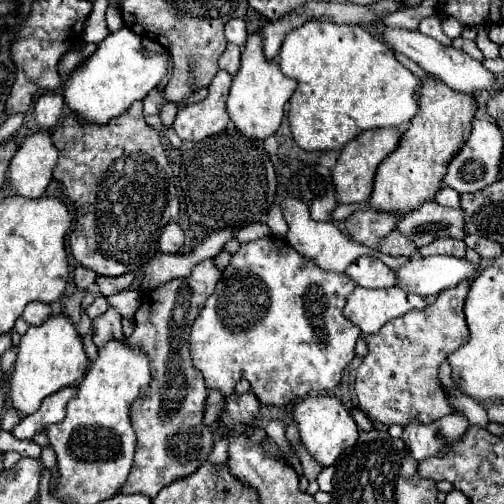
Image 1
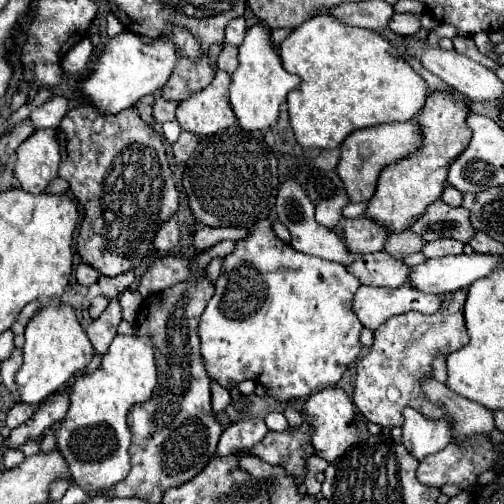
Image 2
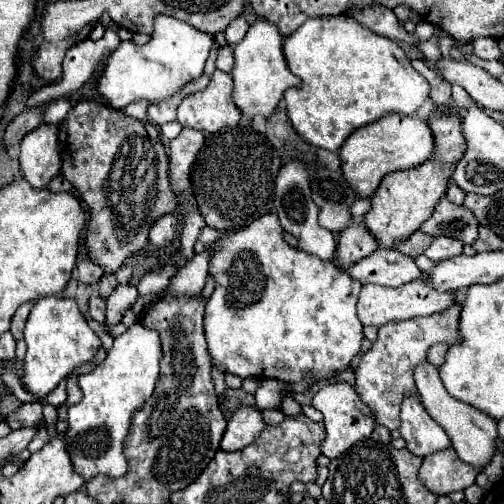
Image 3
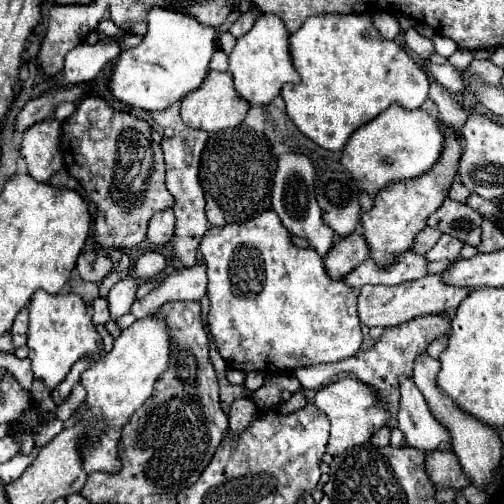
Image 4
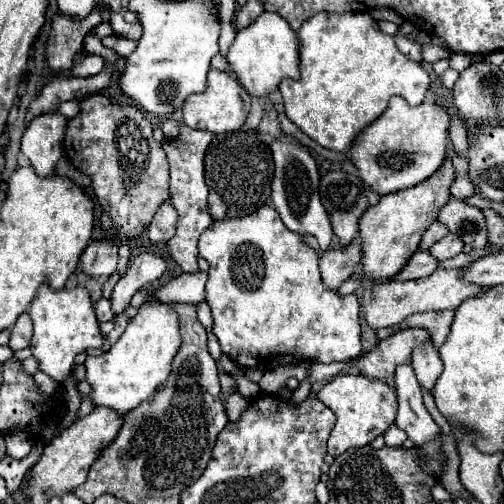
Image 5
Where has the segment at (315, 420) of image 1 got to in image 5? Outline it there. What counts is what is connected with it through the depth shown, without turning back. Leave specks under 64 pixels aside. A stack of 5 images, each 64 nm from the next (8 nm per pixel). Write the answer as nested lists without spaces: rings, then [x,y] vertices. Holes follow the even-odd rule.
[[[338,374],[316,394],[336,414],[336,424],[328,438],[328,454],[340,456],[352,446],[366,446],[394,424],[398,410],[396,388],[384,380],[370,380],[364,374]]]

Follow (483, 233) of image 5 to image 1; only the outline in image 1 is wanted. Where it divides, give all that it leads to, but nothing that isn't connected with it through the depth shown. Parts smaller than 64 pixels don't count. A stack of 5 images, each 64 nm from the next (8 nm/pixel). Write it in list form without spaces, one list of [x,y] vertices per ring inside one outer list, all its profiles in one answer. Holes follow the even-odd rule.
[[[428,202],[416,212],[404,216],[404,220],[398,222],[398,230],[404,232],[404,236],[408,236],[410,240],[416,240],[418,248],[444,236],[464,240],[464,210],[454,210],[436,202]]]

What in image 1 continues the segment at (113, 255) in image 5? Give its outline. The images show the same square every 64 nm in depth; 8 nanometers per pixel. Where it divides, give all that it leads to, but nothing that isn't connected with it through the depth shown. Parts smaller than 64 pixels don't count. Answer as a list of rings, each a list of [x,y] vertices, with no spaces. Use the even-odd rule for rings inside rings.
[[[78,266],[74,270],[74,282],[78,288],[84,288],[88,290],[94,282],[96,282],[96,272],[92,272],[90,268],[84,268],[84,266]]]

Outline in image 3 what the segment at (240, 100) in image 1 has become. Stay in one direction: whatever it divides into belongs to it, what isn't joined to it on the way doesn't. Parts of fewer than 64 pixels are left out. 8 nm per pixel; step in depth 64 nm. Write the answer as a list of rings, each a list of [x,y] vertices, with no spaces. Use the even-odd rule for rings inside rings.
[[[258,18],[246,32],[244,40],[240,40],[234,46],[232,80],[234,80],[234,102],[242,110],[244,118],[252,118],[256,114],[268,118],[274,112],[284,90],[300,84],[300,78],[292,74],[288,68],[284,56],[284,34],[274,22],[266,18]]]

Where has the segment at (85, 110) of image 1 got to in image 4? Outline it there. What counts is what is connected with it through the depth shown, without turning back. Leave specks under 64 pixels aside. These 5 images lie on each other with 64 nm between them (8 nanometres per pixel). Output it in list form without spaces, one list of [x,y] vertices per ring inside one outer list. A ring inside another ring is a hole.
[[[152,6],[146,22],[148,32],[142,44],[122,51],[113,64],[110,86],[118,100],[148,112],[162,112],[202,86],[208,74],[208,62],[218,50],[218,30],[186,12],[162,6]]]

